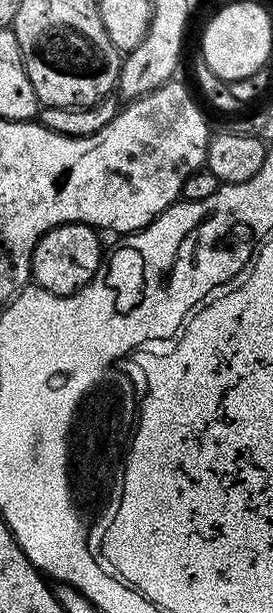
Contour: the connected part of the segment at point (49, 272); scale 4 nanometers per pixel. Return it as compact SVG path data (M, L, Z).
M63 224L50 230L38 242L32 255L32 280L35 287L53 292L55 296L73 296L87 286L102 263L101 233L90 224Z

